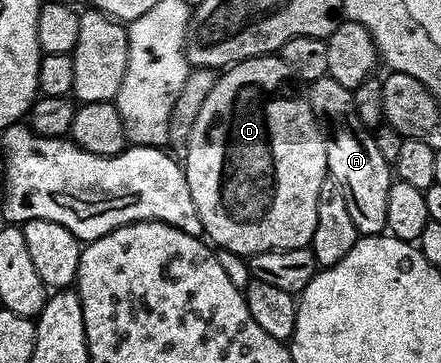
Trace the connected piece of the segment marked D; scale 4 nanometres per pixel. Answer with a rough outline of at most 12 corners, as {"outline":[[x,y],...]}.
{"outline":[[276,54],[218,74],[183,166],[210,244],[312,244],[321,125]]}

